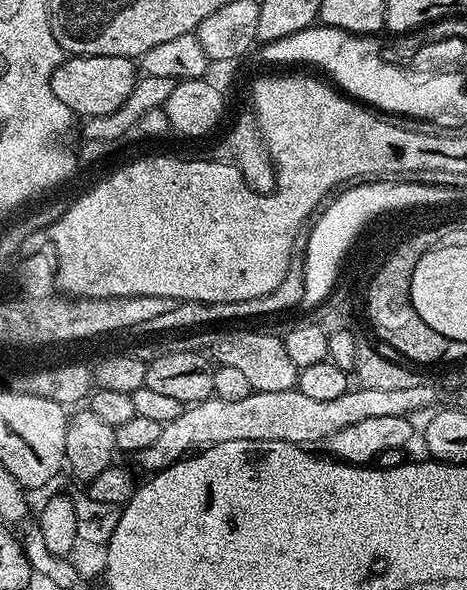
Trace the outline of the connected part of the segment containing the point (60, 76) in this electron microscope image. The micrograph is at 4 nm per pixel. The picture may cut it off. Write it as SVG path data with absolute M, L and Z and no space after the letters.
M79 56L65 57L64 62L52 74L52 87L54 96L72 110L73 115L106 116L122 104L126 104L126 96L136 86L138 66L131 58L122 56Z

